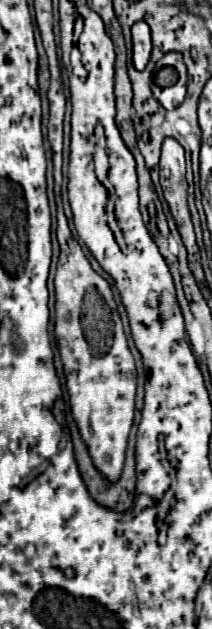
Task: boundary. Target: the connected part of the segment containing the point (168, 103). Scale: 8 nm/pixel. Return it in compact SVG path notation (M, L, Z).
M182 75L174 85L170 87L158 87L154 85L152 87L152 93L156 95L158 103L166 109L166 111L172 111L176 109L178 105L182 105L184 97L186 97L186 75Z

